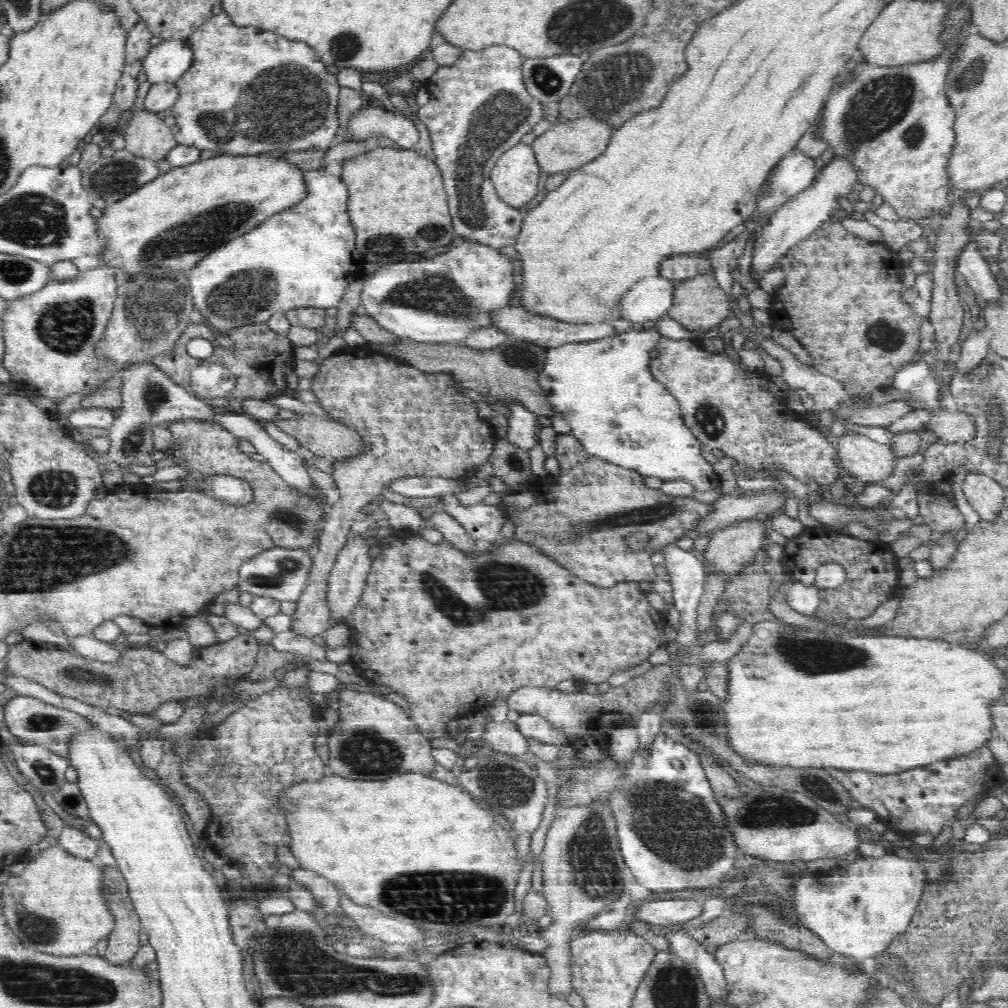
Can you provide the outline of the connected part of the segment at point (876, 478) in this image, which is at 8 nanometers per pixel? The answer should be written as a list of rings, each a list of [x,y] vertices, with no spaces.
[[[854,432],[838,437],[837,456],[852,476],[873,485],[891,476],[896,464],[889,445]]]

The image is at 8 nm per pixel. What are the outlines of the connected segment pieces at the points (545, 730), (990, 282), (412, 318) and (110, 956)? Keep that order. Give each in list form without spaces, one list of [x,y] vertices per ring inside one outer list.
[[[521,713],[515,724],[526,738],[534,738],[542,744],[562,746],[568,743],[566,734],[558,731],[550,721],[537,714]]]
[[[970,242],[958,255],[956,273],[966,279],[968,290],[982,301],[997,301],[1001,295],[1001,287],[990,271],[988,261],[982,256],[976,243]]]
[[[458,236],[453,238],[446,253],[381,267],[364,278],[364,282],[360,304],[364,306],[365,314],[400,339],[422,343],[464,345],[464,338],[470,332],[493,325],[490,317],[492,310],[514,306],[512,259],[498,249],[488,248],[488,245],[476,241],[461,240]]]
[[[101,865],[101,868],[104,871],[104,876],[102,876],[102,882],[100,882],[100,893],[103,893],[105,904],[108,905],[108,910],[112,913],[113,920],[115,921],[112,932],[105,938],[101,946],[103,951],[101,955],[111,964],[128,964],[132,958],[135,958],[138,950],[142,947],[138,937],[141,922],[129,897],[128,885],[124,880],[123,874],[118,868],[112,869],[112,867],[104,865]]]

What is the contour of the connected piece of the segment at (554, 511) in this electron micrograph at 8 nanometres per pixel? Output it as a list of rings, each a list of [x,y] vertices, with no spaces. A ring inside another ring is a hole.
[[[570,434],[556,437],[555,457],[560,465],[560,474],[552,475],[552,480],[546,484],[546,504],[538,494],[537,504],[530,510],[510,508],[505,514],[514,523],[513,534],[520,542],[544,550],[544,554],[550,556],[550,559],[556,558],[555,561],[560,566],[567,567],[576,577],[594,586],[613,587],[618,582],[630,580],[639,581],[644,585],[650,584],[657,578],[655,564],[651,561],[652,554],[662,552],[664,544],[674,544],[674,540],[678,540],[686,530],[695,528],[708,514],[712,514],[712,504],[698,504],[692,497],[670,496],[660,489],[648,488],[639,472],[610,464],[603,458],[588,454],[579,439]],[[634,532],[643,532],[650,537],[650,542],[644,550],[628,550],[624,546],[624,536]]]

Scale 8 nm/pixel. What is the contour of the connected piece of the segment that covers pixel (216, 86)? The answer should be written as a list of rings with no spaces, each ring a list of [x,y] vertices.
[[[221,12],[217,16],[210,16],[202,27],[198,28],[188,39],[192,54],[194,56],[192,66],[180,76],[180,79],[175,80],[175,85],[179,90],[179,98],[171,107],[170,114],[174,116],[176,124],[171,128],[172,133],[176,138],[178,145],[186,147],[196,147],[202,150],[214,150],[218,154],[262,154],[268,153],[290,153],[298,152],[298,150],[325,150],[333,147],[337,142],[338,121],[337,106],[339,100],[339,90],[341,86],[336,79],[336,76],[326,71],[326,66],[315,50],[312,50],[308,44],[304,42],[292,42],[288,38],[282,38],[276,33],[261,30],[257,27],[244,26],[238,27],[232,23],[232,19]]]

